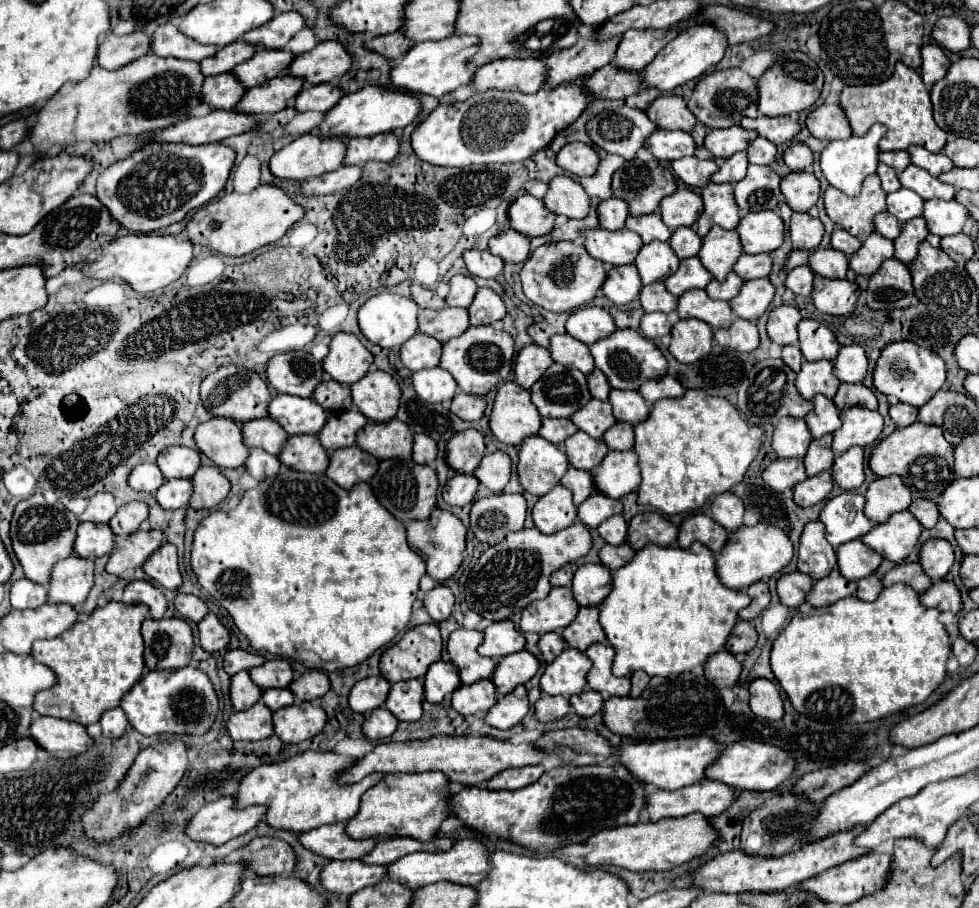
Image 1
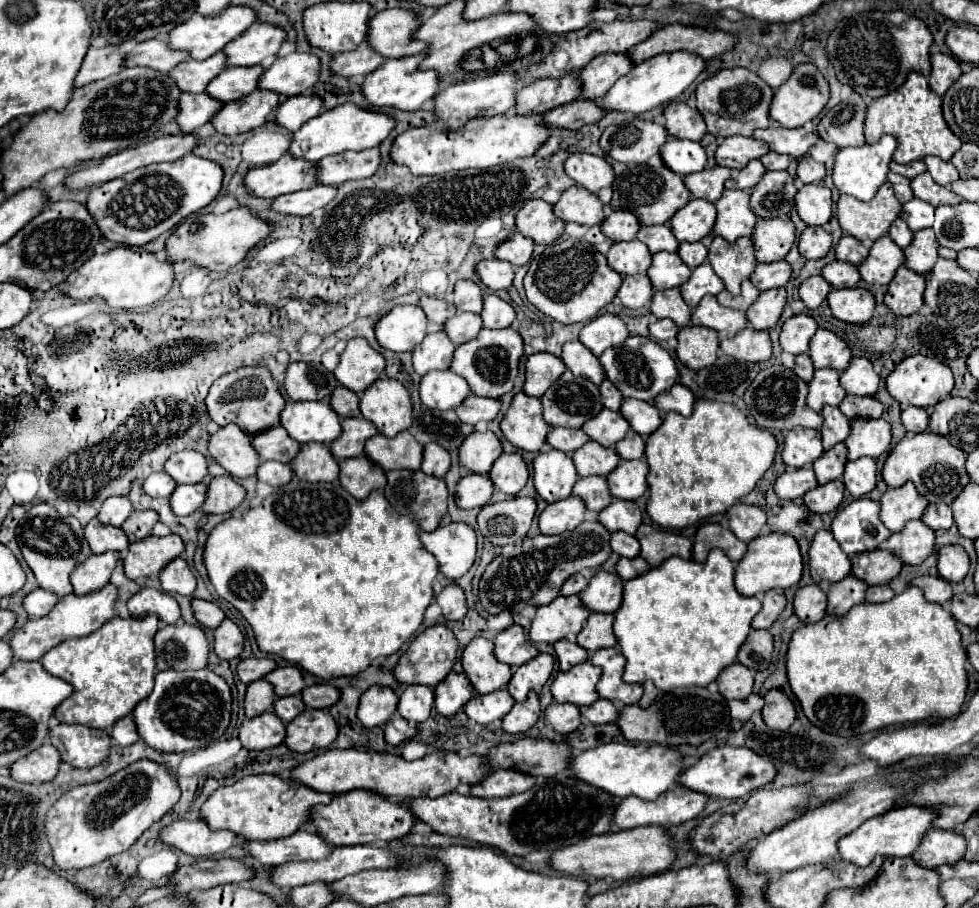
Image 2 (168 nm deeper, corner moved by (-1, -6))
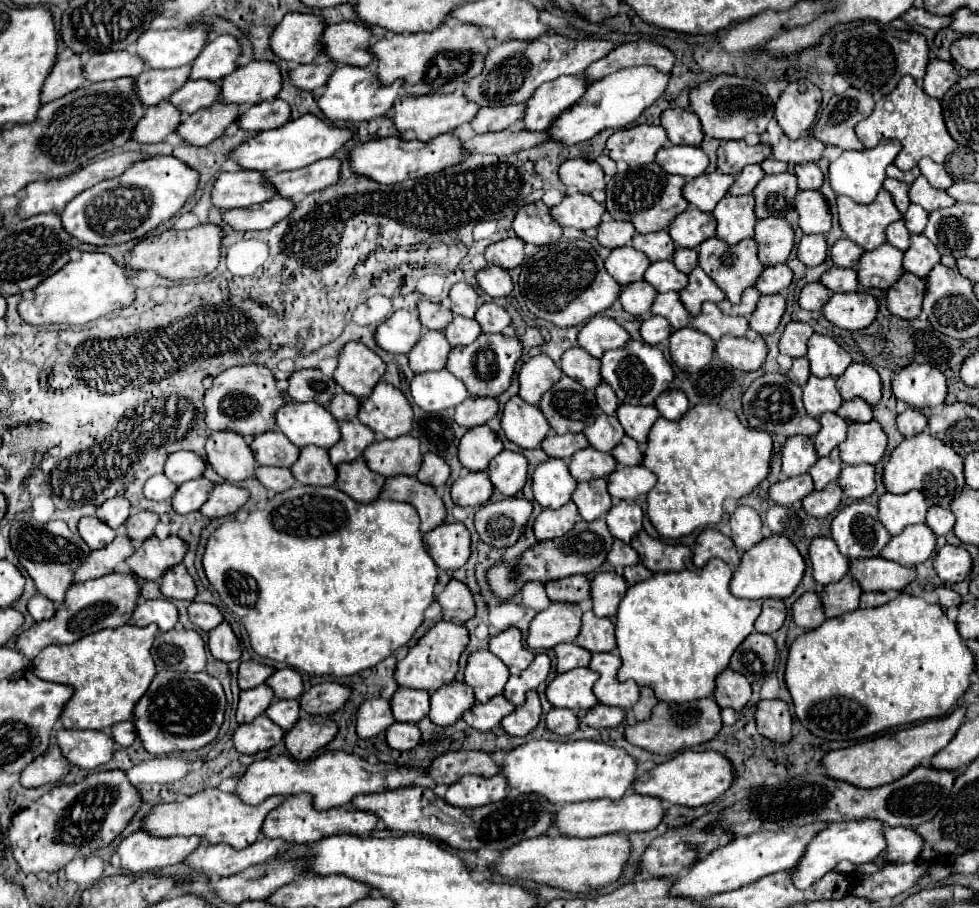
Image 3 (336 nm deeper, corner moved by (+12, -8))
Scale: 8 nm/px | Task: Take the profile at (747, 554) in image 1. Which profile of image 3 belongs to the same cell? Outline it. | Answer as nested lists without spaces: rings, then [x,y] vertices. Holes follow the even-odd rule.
[[[770,536],[746,550],[738,570],[732,576],[730,590],[736,598],[766,600],[766,598],[788,598],[800,584],[806,570],[806,562],[798,548],[786,536]]]

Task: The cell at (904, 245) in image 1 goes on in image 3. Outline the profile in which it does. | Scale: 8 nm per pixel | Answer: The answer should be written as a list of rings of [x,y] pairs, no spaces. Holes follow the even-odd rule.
[[[914,234],[910,238],[910,248],[904,252],[904,270],[926,280],[928,272],[938,262],[940,262],[940,252],[936,250],[936,246],[924,234]]]

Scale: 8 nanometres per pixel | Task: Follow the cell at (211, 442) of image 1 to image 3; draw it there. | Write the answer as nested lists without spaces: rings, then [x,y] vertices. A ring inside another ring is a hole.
[[[214,432],[206,442],[208,464],[228,482],[242,482],[256,472],[256,460],[240,434]]]

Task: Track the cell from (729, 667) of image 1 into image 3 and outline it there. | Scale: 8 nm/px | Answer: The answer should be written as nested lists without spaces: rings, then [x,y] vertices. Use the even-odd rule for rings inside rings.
[[[724,670],[718,680],[716,680],[716,702],[720,708],[732,708],[734,712],[740,712],[752,696],[750,682],[734,672],[734,670]]]

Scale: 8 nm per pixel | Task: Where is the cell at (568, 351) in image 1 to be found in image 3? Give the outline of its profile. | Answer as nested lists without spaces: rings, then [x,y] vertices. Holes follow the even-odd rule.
[[[576,346],[576,348],[566,350],[562,356],[560,368],[566,376],[570,376],[572,380],[578,380],[588,390],[594,390],[602,384],[600,360],[590,356],[584,348]]]

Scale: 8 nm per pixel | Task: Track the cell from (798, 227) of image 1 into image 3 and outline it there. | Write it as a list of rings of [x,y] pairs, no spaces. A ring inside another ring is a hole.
[[[822,234],[802,236],[798,244],[798,260],[806,266],[818,266],[826,260],[826,238]]]

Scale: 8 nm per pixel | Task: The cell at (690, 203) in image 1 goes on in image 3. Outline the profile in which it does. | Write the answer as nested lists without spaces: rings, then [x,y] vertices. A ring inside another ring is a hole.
[[[688,208],[668,228],[674,244],[678,248],[698,248],[704,240],[716,234],[716,220],[698,208]]]

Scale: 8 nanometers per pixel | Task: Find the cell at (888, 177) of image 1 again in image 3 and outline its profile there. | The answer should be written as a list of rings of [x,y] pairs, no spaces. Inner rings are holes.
[[[886,178],[886,182],[884,182],[884,190],[888,190],[888,192],[892,194],[896,208],[904,214],[904,212],[908,210],[908,206],[910,206],[910,198],[908,198],[908,190],[910,190],[910,186],[904,184],[904,182],[900,182],[900,180]]]

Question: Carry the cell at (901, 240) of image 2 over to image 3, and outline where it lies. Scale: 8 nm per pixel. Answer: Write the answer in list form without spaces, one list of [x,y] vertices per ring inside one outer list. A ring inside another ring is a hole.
[[[898,220],[898,222],[892,222],[888,228],[886,228],[886,236],[888,236],[888,242],[892,246],[896,246],[898,250],[906,252],[908,246],[910,246],[910,232],[908,228],[904,226],[904,220]]]

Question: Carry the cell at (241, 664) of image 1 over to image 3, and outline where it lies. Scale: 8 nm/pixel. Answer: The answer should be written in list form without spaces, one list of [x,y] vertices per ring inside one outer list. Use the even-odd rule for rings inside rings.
[[[242,662],[240,670],[238,670],[238,686],[240,686],[240,690],[256,688],[258,684],[264,684],[268,680],[268,676],[272,676],[272,672],[276,672],[276,670],[266,664]]]

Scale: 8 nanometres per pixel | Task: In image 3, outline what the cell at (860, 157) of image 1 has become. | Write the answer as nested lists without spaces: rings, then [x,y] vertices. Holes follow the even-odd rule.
[[[882,140],[872,150],[860,150],[860,152],[844,152],[838,160],[830,164],[830,184],[836,194],[844,194],[852,198],[858,204],[868,204],[876,200],[876,194],[882,190],[882,184],[886,180],[886,166],[894,162],[898,152],[902,150],[902,144],[898,140]]]

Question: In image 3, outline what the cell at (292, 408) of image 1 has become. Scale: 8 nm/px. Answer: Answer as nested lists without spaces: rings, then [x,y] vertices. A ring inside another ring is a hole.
[[[288,402],[276,412],[278,430],[288,436],[292,444],[304,448],[308,444],[332,448],[340,440],[338,420],[316,402]]]

